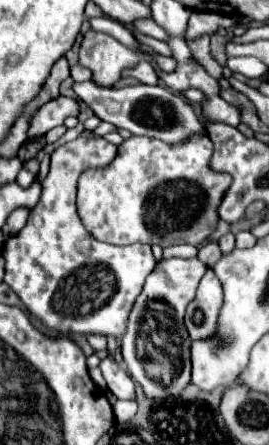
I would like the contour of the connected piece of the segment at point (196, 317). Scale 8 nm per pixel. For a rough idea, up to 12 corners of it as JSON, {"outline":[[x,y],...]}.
{"outline":[[207,269],[185,313],[191,341],[211,339],[223,291]]}

